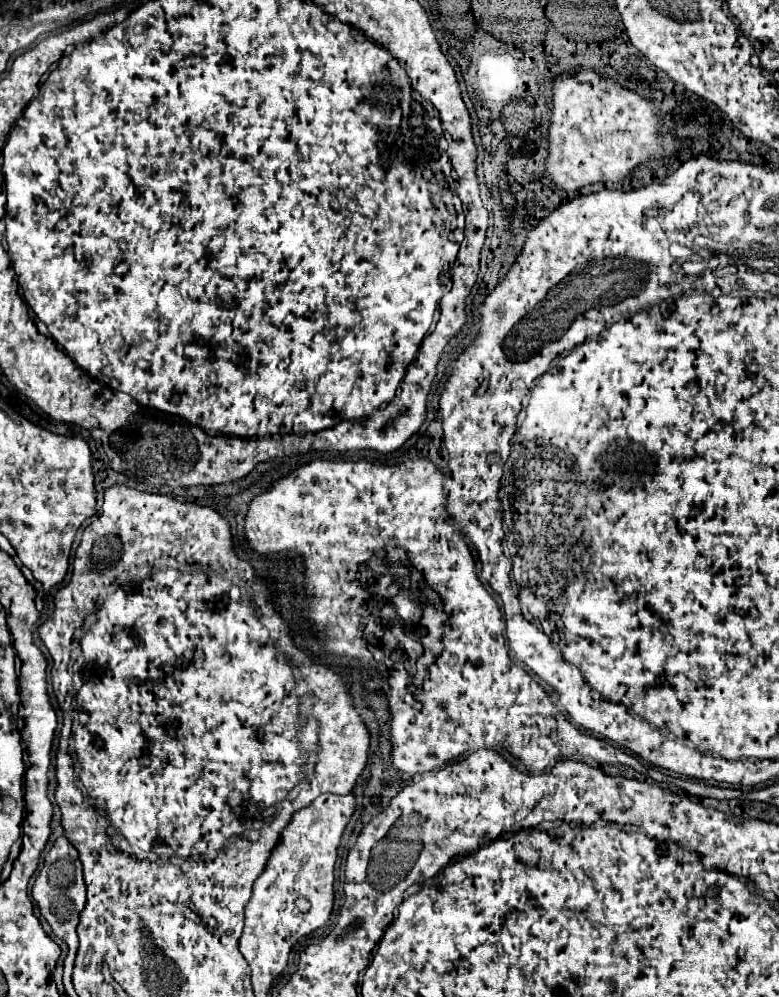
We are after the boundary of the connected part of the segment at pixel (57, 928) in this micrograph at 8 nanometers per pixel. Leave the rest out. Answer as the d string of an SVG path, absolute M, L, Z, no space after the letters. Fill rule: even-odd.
M59 836L43 860L43 868L41 868L41 872L33 884L31 894L39 906L39 912L49 922L53 934L67 944L67 948L69 948L67 954L71 954L71 958L75 958L75 952L79 946L75 928L79 922L79 914L87 902L85 892L87 890L85 890L85 882L83 882L83 868L79 862L79 854L65 836Z

